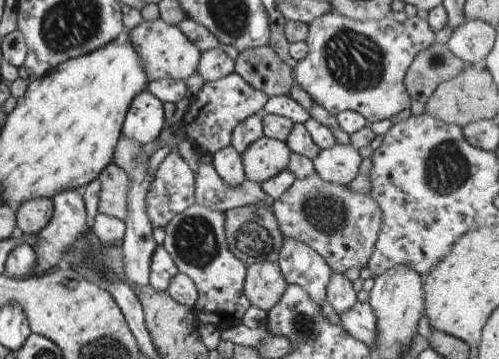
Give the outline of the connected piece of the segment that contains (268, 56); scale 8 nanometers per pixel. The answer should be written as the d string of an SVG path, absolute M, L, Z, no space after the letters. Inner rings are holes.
M269 45L242 51L234 61L234 71L269 97L289 96L295 83L293 69Z

